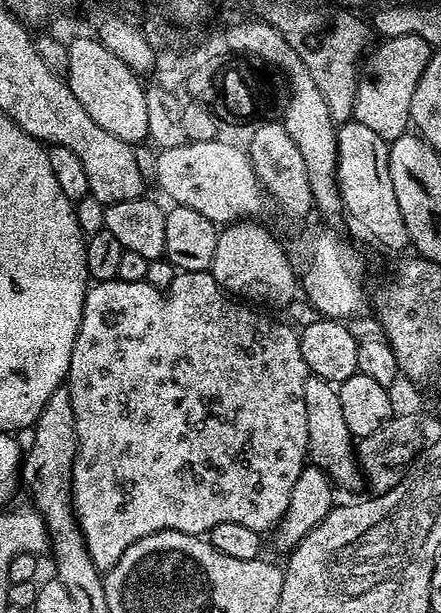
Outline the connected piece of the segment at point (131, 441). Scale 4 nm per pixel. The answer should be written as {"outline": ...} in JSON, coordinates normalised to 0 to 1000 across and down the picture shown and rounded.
{"outline":[[[472,440],[406,444],[390,467],[367,476],[329,457],[281,460],[272,455],[224,457],[197,475],[181,538],[163,564],[154,631],[177,710],[177,739],[168,749],[168,834],[177,838],[200,904],[224,930],[263,923],[272,904],[281,904],[299,884],[336,878],[336,871],[390,866],[458,874],[499,858],[499,852],[544,852],[544,858],[603,871],[610,861],[628,863],[637,856],[662,819],[671,780],[680,780],[698,757],[698,675],[689,675],[689,623],[698,608],[689,577],[680,577],[676,542],[594,509],[601,507],[578,506],[506,476]]]}

